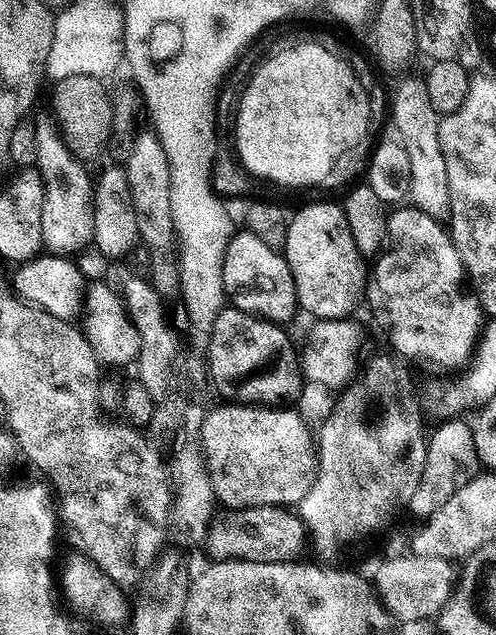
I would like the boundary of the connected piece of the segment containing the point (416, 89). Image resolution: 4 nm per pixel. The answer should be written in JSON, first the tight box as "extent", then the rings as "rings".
{"extent":[391,76,451,223],"rings":[[[407,76],[391,98],[391,122],[395,125],[397,140],[409,156],[409,202],[421,212],[446,223],[451,216],[449,171],[445,169],[445,152],[441,152],[439,119],[441,115],[429,104],[427,83],[422,77]]]}

